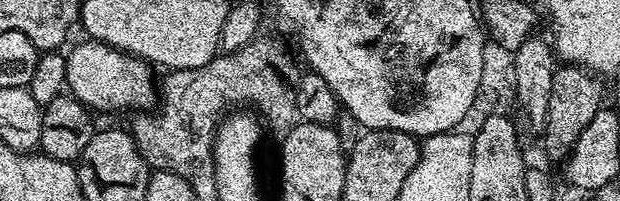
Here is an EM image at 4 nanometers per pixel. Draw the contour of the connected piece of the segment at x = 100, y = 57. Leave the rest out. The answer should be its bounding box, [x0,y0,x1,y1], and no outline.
[65,39,155,112]

